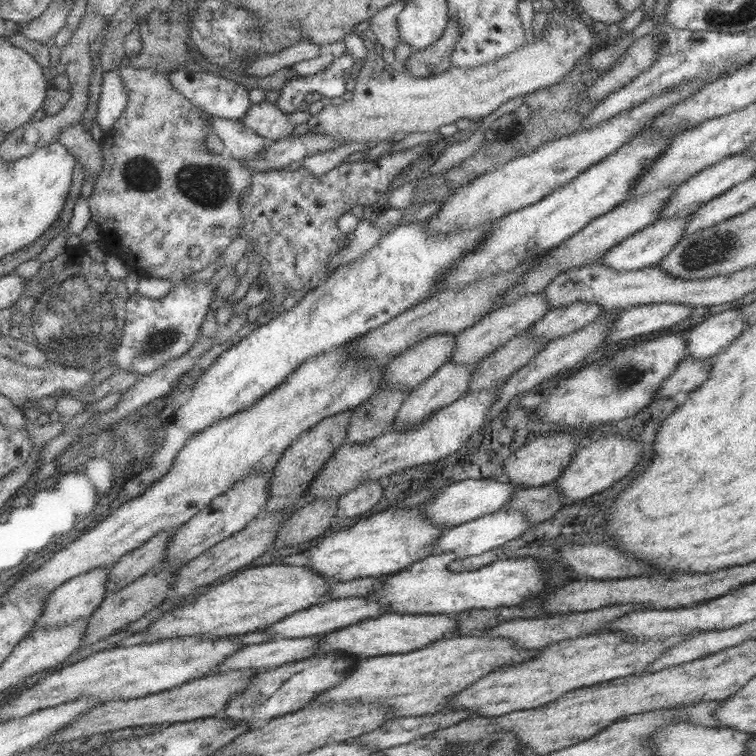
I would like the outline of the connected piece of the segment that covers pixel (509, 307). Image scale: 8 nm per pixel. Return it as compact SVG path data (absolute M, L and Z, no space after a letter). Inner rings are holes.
M543 291L521 296L512 304L505 304L486 313L476 324L457 334L458 350L456 350L456 354L450 361L465 364L469 368L475 366L481 359L494 353L497 349L506 345L509 340L512 340L512 338L530 328L535 322L538 322L547 310L550 310L550 308L547 306L545 291Z

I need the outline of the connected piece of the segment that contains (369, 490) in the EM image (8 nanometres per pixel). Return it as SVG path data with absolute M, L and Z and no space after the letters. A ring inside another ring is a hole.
M368 481L361 484L357 490L340 498L340 510L336 520L348 520L348 518L358 518L360 514L370 513L372 508L376 508L382 498L386 485L382 481Z

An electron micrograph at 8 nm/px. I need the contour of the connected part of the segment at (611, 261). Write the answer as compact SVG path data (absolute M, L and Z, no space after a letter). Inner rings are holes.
M688 218L662 219L650 224L613 246L604 254L602 264L618 272L657 266L683 238Z

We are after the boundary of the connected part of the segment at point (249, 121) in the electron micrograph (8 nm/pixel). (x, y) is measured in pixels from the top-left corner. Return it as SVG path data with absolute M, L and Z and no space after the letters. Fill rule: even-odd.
M274 97L256 103L241 121L260 136L279 141L292 137L296 124L290 122L290 112L284 112Z

